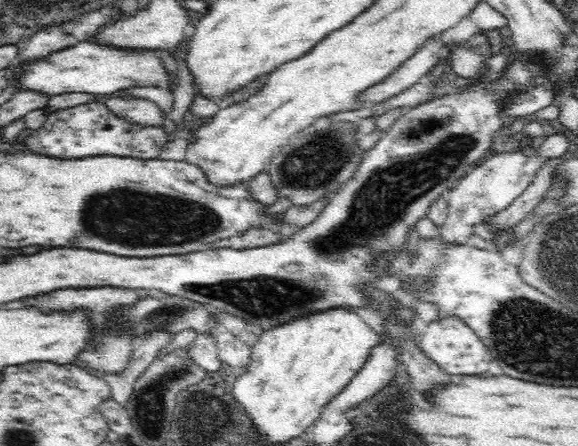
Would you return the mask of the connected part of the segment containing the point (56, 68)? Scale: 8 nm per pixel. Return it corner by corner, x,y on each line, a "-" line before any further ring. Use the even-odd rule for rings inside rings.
77,42
50,53
45,62
25,66
25,74
21,78
23,88
35,91
36,94
55,95
67,92
88,92
89,94
111,94
118,96
118,92
131,85
158,85
169,91
169,77
167,70
154,52
137,52
147,56
127,56
133,54
131,50
117,50
100,46
99,43

